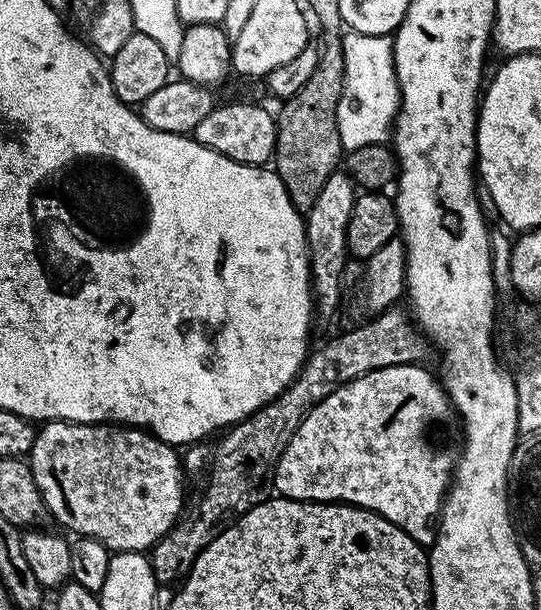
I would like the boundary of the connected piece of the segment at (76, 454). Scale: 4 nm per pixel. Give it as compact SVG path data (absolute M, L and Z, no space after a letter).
M47 421L38 428L35 445L31 448L29 462L31 472L35 478L35 484L39 486L39 491L43 494L44 508L63 527L68 527L71 531L76 531L76 536L85 539L96 539L105 545L108 551L118 553L121 551L141 551L150 552L165 533L169 533L180 522L183 511L183 475L185 468L181 462L181 455L172 444L161 441L156 435L151 434L146 429L128 427L126 425L112 425L109 423L65 423L62 421Z

